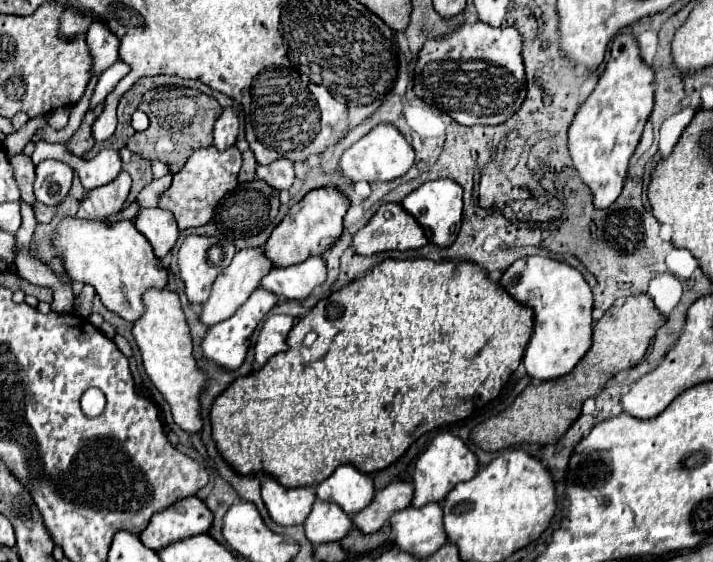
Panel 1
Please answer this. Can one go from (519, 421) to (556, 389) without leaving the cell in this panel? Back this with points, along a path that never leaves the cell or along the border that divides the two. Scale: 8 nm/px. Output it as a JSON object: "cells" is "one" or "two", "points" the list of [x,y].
{"cells":"one","points":[[538,414],[550,404]]}

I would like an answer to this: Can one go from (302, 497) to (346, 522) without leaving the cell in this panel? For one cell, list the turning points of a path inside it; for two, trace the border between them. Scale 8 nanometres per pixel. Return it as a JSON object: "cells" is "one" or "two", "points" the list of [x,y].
{"cells":"two","points":[[303,525],[303,523],[306,521],[306,518],[308,518],[308,516],[310,515],[314,502],[317,499]]}

